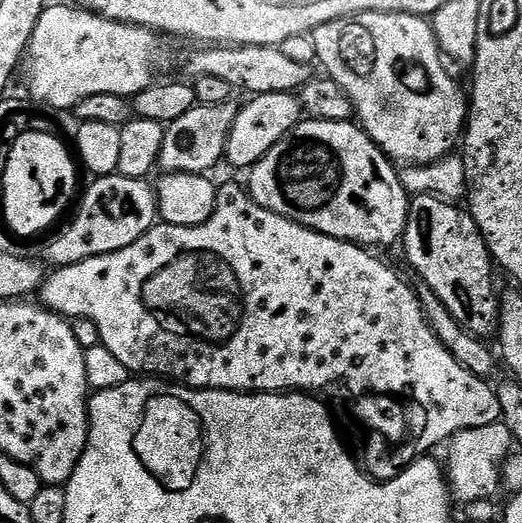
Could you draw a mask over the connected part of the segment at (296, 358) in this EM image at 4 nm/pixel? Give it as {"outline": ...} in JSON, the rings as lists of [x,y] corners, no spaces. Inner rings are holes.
{"outline":[[[227,182],[220,185],[215,191],[215,211],[205,224],[200,226],[168,226],[156,224],[152,226],[141,240],[129,244],[129,248],[121,248],[105,256],[93,256],[89,260],[81,260],[72,266],[60,266],[48,273],[42,287],[42,305],[55,313],[63,315],[68,320],[88,318],[97,324],[97,332],[102,346],[109,348],[121,364],[125,364],[128,372],[139,376],[158,376],[164,380],[174,380],[184,386],[200,390],[203,386],[211,386],[214,390],[232,390],[247,386],[289,386],[289,385],[322,385],[323,382],[333,381],[335,378],[345,376],[351,383],[362,387],[376,387],[379,390],[410,391],[422,407],[426,409],[421,421],[424,428],[425,439],[423,444],[439,448],[463,429],[481,428],[482,425],[491,425],[500,421],[499,395],[494,385],[490,386],[487,380],[480,375],[470,374],[464,366],[457,364],[457,360],[427,323],[423,306],[419,302],[416,287],[411,287],[393,267],[379,258],[374,258],[370,249],[353,242],[342,242],[340,238],[330,238],[318,234],[307,226],[297,224],[285,216],[277,216],[277,212],[269,212],[261,208],[242,185]]]}

